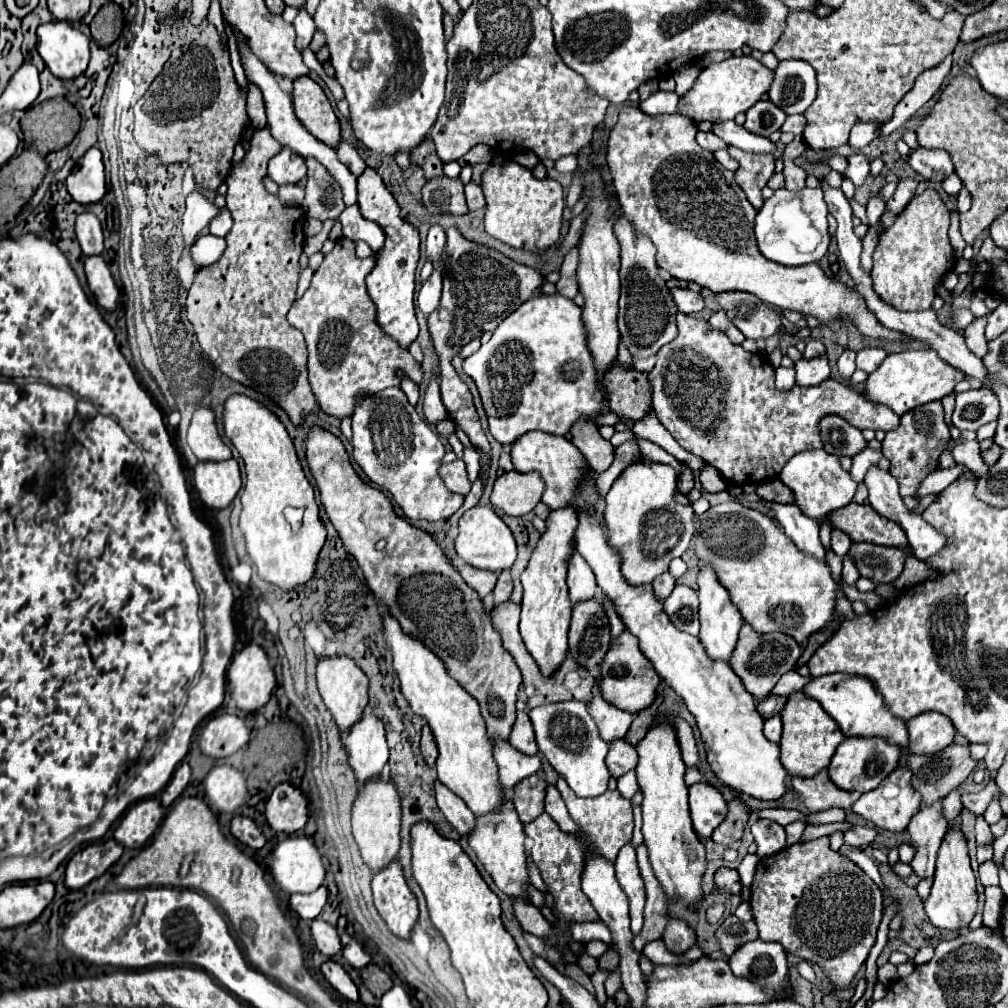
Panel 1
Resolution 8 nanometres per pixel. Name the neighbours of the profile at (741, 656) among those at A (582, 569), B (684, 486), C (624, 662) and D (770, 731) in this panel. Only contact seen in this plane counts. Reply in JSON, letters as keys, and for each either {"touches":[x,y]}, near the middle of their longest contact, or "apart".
{"A":"apart","B":"apart","C":"apart","D":"apart"}

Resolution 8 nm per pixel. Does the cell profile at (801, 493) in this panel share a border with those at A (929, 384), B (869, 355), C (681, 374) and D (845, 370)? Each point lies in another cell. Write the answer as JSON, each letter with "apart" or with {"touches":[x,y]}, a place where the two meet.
{"A":"apart","B":"apart","C":{"touches":[796,454]},"D":"apart"}

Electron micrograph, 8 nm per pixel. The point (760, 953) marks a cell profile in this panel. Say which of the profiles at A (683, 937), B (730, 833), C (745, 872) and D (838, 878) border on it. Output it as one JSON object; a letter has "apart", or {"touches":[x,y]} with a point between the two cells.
{"A":"apart","B":"apart","C":"apart","D":{"touches":[774,941]}}

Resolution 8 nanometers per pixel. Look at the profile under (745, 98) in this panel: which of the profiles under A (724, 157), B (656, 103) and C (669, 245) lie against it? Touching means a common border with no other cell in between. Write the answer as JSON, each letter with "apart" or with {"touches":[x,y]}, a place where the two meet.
{"A":"apart","B":{"touches":[677,105]},"C":{"touches":[687,116]}}

